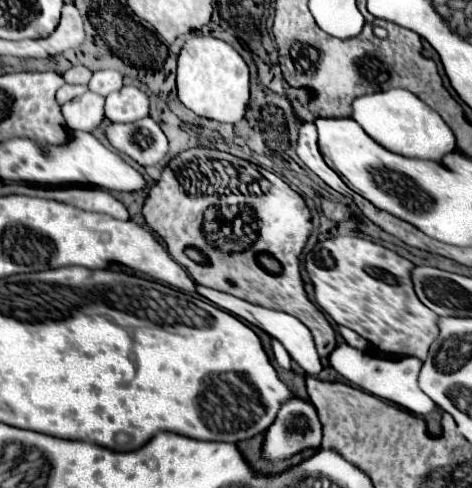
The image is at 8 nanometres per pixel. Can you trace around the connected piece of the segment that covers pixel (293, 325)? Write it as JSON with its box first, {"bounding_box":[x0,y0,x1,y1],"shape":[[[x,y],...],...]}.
{"bounding_box":[196,284,323,375],"shape":[[[196,284],[196,290],[198,290],[198,294],[202,294],[206,300],[210,300],[212,304],[216,304],[218,308],[222,308],[222,310],[226,310],[226,312],[238,316],[238,318],[244,318],[244,320],[250,322],[252,326],[258,326],[258,328],[262,328],[264,332],[268,332],[270,336],[274,336],[276,340],[280,340],[282,346],[290,352],[290,356],[296,360],[307,375],[318,375],[323,370],[321,358],[316,348],[314,348],[314,340],[311,332],[297,318],[294,318],[294,316],[284,314],[284,312],[276,312],[276,310],[268,310],[268,308],[262,308],[262,306],[254,306],[254,304],[250,304],[250,302],[246,302],[246,300],[240,300],[240,298],[236,298],[236,296],[230,296],[230,294],[212,290],[212,288],[204,288],[204,286],[200,286],[200,284]]]}

